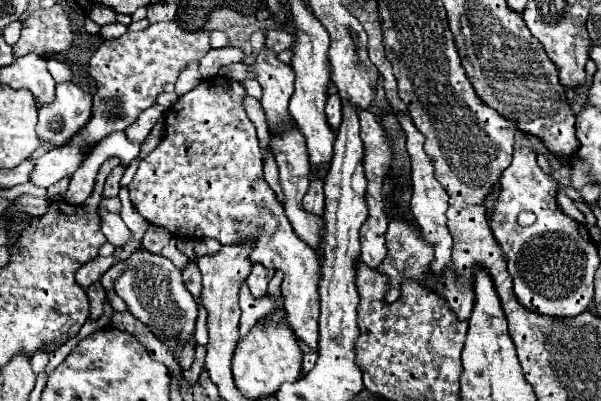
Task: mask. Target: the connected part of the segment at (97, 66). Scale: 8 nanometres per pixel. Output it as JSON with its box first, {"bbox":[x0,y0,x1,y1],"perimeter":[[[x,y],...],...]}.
{"bbox":[32,22,210,188],"perimeter":[[[154,22],[146,30],[126,32],[120,38],[104,40],[100,48],[90,58],[90,76],[96,80],[98,92],[94,94],[92,120],[74,134],[66,144],[50,148],[42,158],[38,158],[32,172],[32,182],[36,186],[48,188],[62,178],[70,178],[80,164],[86,160],[90,150],[112,132],[126,130],[138,116],[154,106],[158,94],[162,94],[166,84],[176,84],[182,68],[190,62],[198,62],[210,50],[208,32],[186,32],[178,28],[176,22]]]}

